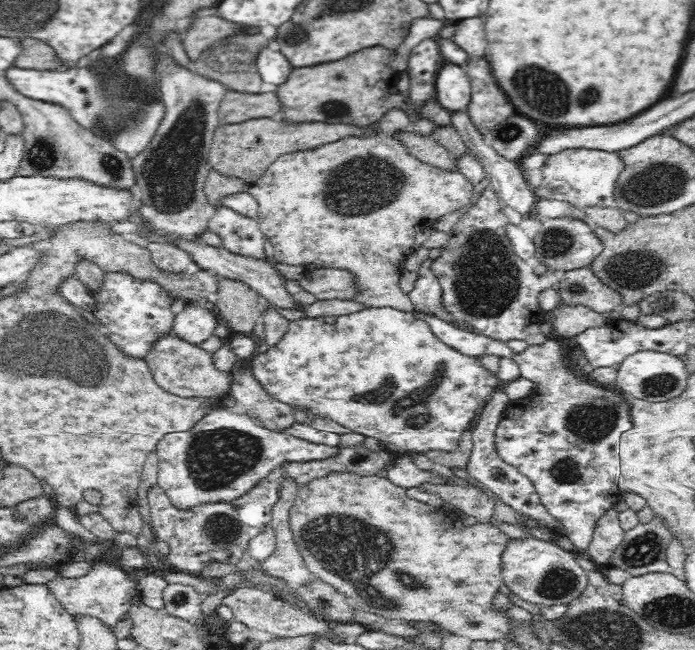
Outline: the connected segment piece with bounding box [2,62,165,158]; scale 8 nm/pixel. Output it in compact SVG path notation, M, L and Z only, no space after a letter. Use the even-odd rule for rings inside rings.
M90 62L90 66L44 71L12 66L2 74L20 94L66 108L80 127L92 130L100 138L104 136L130 158L138 156L150 144L165 114L165 104L158 92L154 96L144 94L144 88L118 70L118 66Z

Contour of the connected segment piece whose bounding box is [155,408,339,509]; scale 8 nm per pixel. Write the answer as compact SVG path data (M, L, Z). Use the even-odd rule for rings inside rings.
M214 408L190 430L165 434L156 445L158 456L157 485L178 509L190 509L206 502L230 502L249 492L258 481L266 478L276 467L290 462L327 459L339 454L339 447L314 444L286 432L275 432L248 417L243 411Z

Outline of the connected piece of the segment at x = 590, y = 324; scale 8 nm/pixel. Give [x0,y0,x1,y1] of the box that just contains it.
[552,304,608,338]

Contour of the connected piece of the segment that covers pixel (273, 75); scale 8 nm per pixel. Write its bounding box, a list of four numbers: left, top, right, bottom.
[255,45,293,85]

